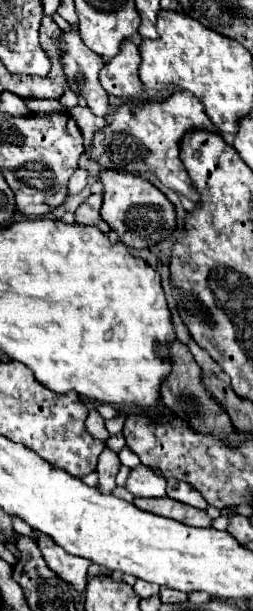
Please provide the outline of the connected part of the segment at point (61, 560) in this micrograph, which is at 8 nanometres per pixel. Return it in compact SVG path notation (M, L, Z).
M36 532L36 538L38 538L38 548L40 548L46 564L54 572L60 572L60 576L64 580L68 580L78 592L82 592L88 582L86 570L88 570L90 562L86 558L72 556L72 554L64 552L50 536L44 536L42 532Z

